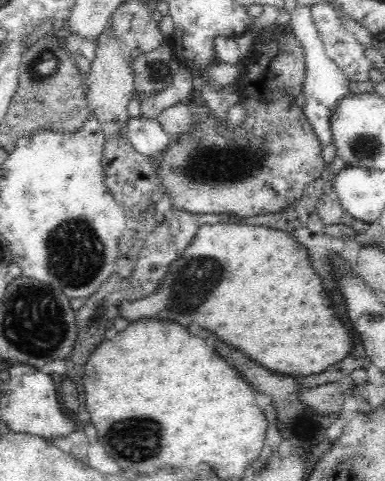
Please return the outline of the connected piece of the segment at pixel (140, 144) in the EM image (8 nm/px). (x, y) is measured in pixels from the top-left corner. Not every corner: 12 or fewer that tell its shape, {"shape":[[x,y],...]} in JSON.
{"shape":[[129,118],[127,139],[151,159],[170,138],[156,118]]}

